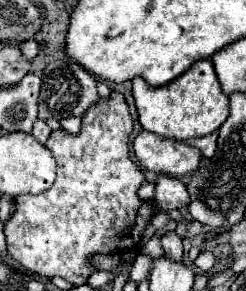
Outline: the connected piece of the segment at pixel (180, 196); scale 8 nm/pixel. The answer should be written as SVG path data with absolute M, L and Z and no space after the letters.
M160 175L156 179L156 195L152 197L152 203L156 203L156 211L172 211L188 205L188 191L182 181L176 177Z

